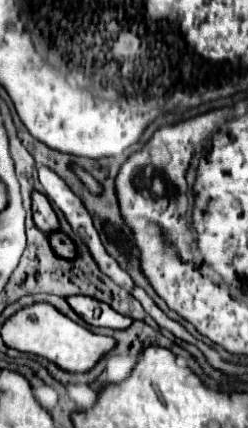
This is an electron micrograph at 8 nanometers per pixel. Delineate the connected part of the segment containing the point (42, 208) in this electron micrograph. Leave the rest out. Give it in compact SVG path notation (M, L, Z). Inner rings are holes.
M32 191L32 213L34 213L34 223L40 231L44 231L46 235L50 231L58 231L58 219L56 219L56 213L50 205L50 201L46 199L46 195L38 193L38 191Z

